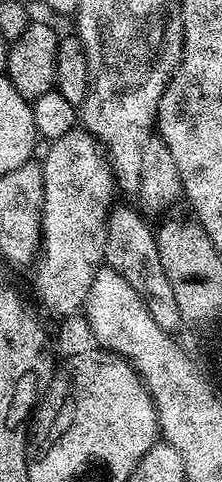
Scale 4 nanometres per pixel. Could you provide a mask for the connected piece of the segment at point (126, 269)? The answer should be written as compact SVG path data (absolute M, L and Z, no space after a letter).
M116 203L107 211L107 220L104 222L104 261L107 268L122 275L122 279L126 279L126 283L130 283L134 291L138 291L142 303L146 303L146 311L150 311L150 319L154 319L158 327L172 335L177 332L175 329L182 325L178 303L174 300L174 287L170 287L170 279L166 279L162 259L158 259L153 226L148 226L143 221L145 218L133 209Z

